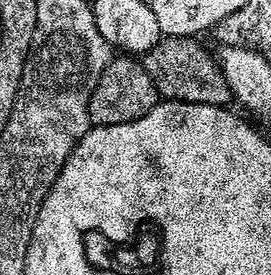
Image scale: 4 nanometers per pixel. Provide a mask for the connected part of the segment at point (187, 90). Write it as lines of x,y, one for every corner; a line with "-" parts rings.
163,36
141,57
148,78
156,86
163,101
179,100
185,104
216,104
226,106
231,103
230,87
224,74
218,69
217,59
192,36

